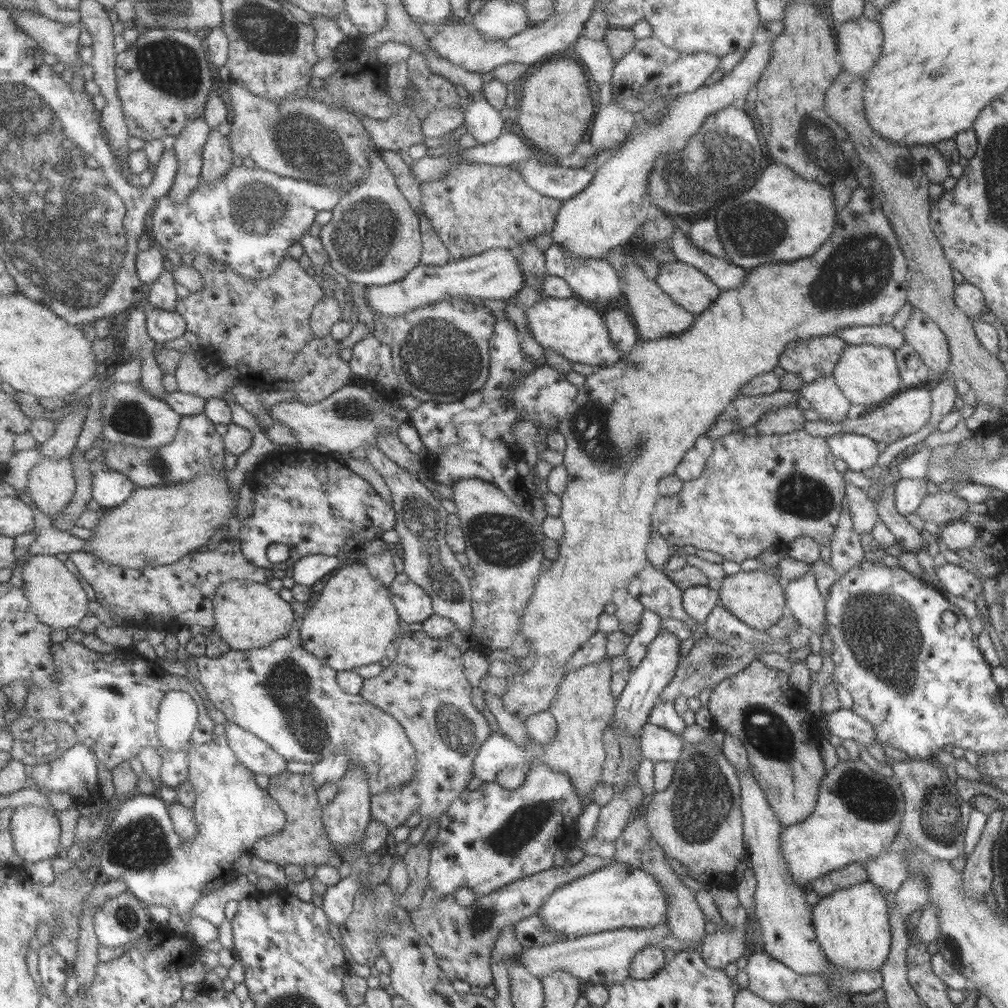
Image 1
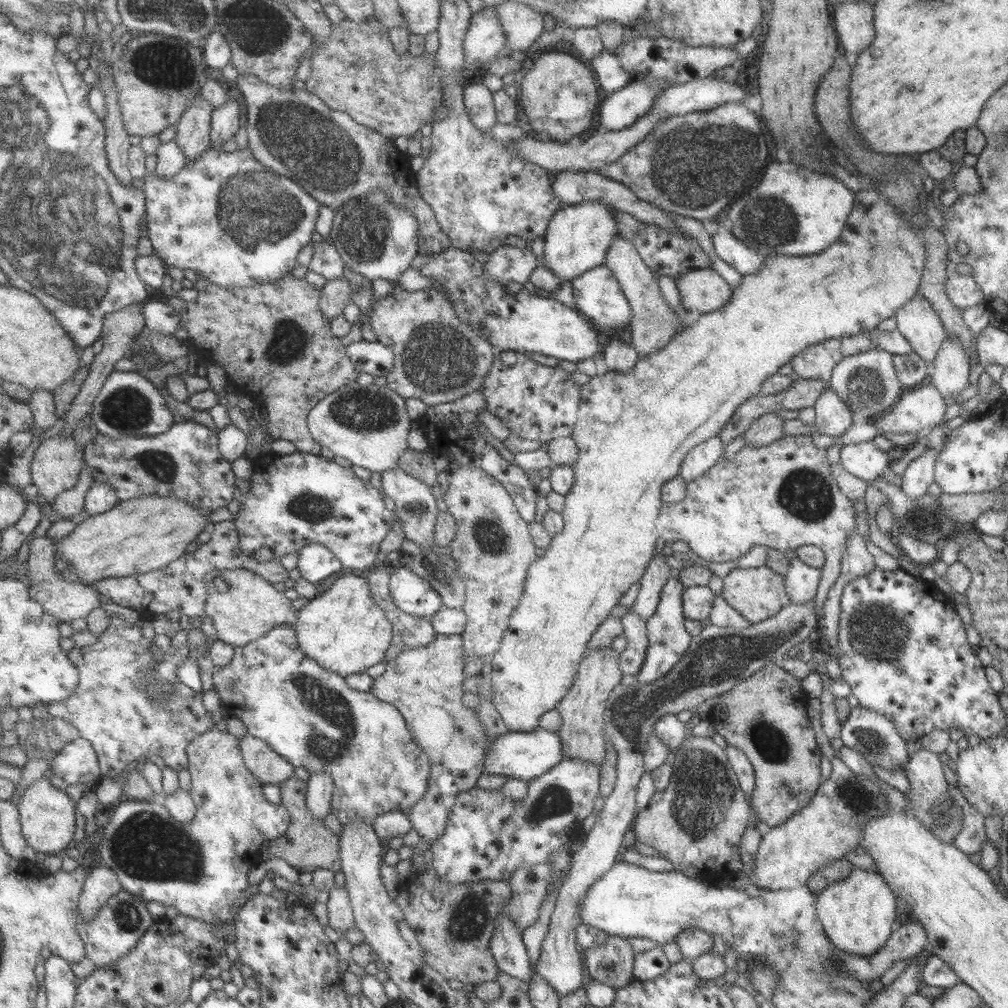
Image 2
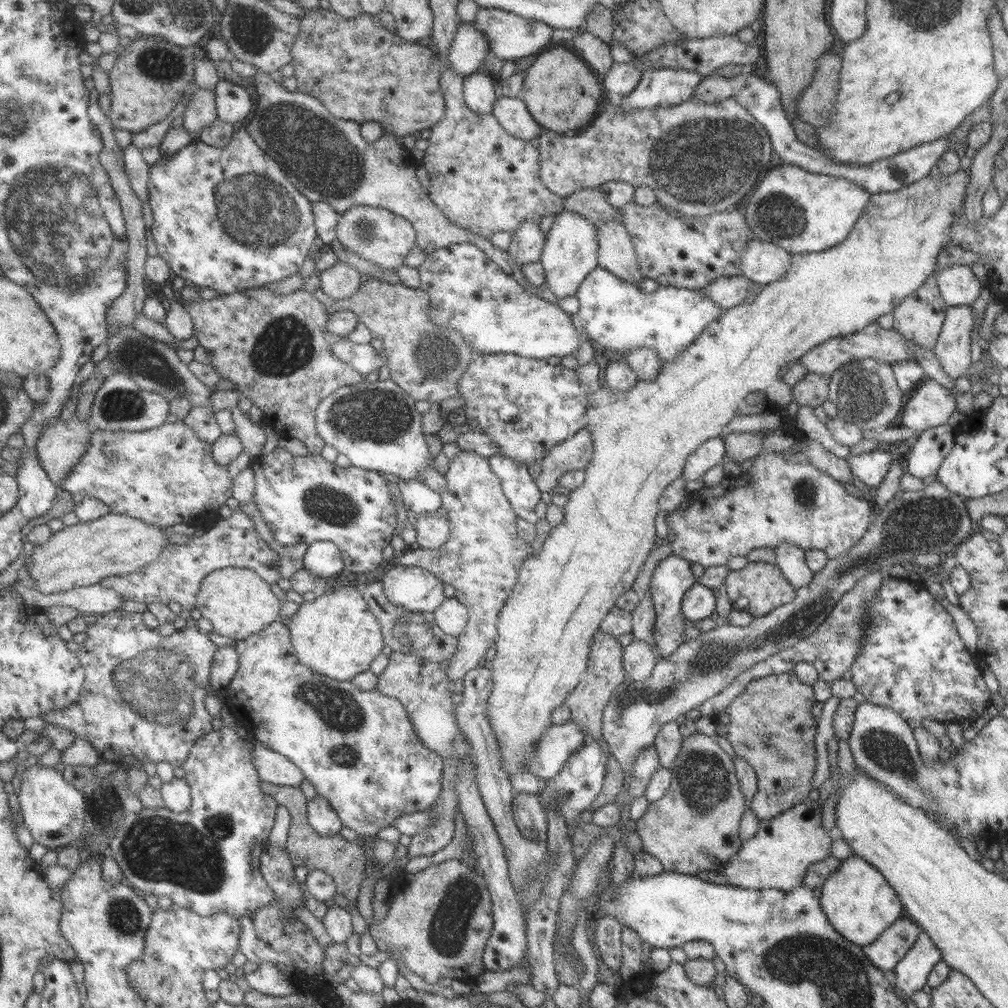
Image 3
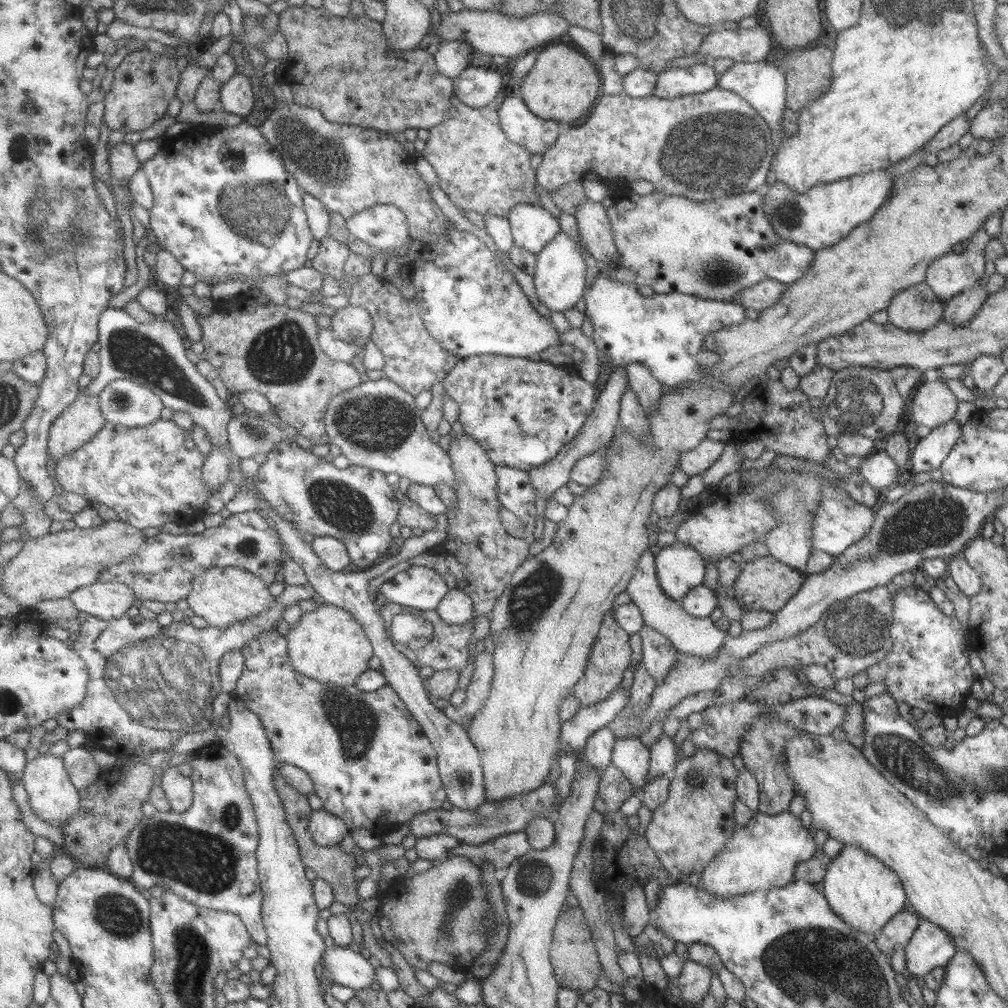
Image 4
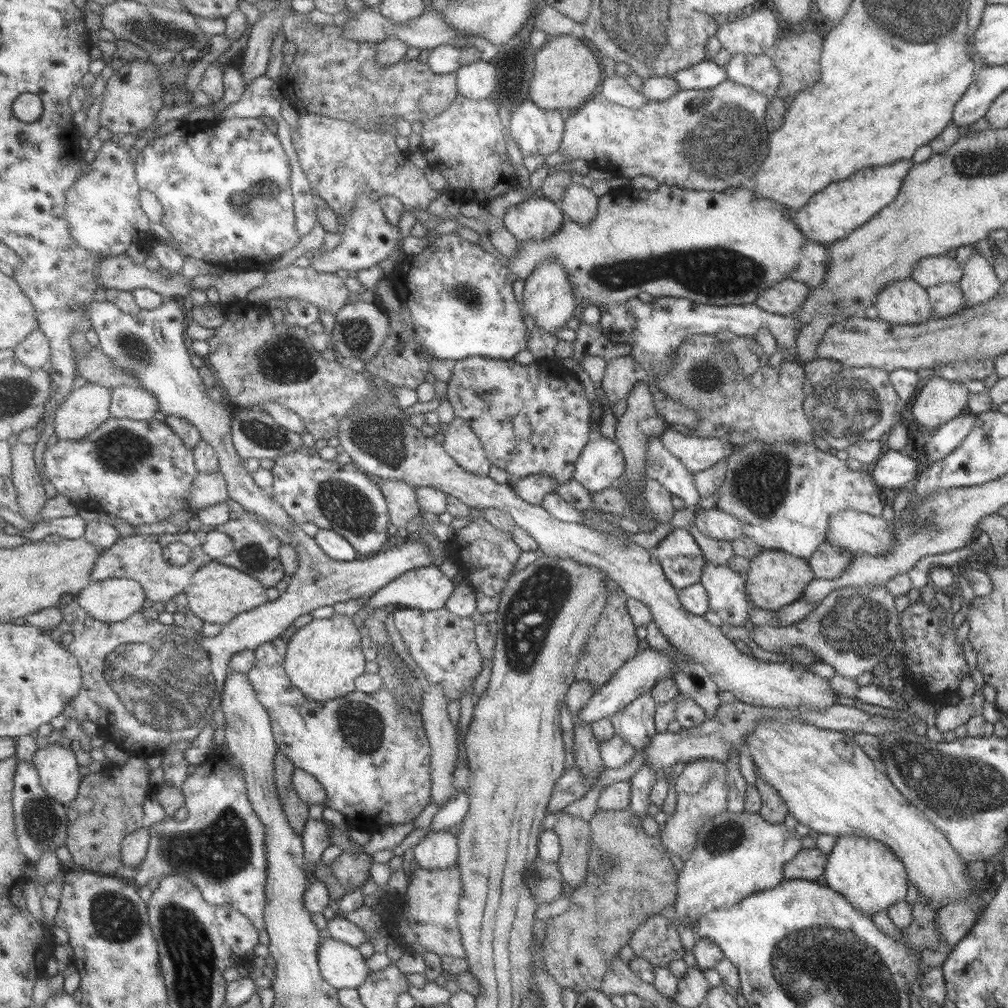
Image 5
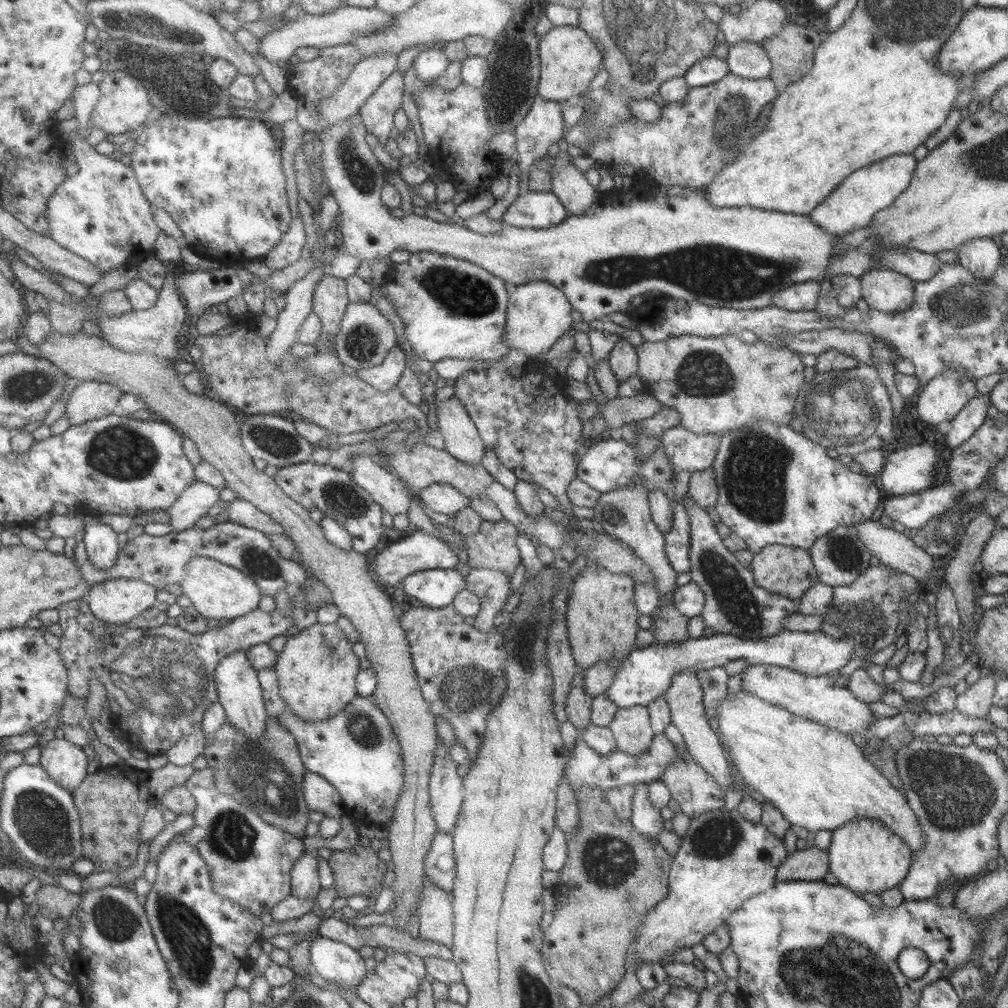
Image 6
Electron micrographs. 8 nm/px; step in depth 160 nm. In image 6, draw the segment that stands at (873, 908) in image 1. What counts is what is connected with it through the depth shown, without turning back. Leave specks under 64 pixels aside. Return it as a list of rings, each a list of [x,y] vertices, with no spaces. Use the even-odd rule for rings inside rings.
[[[854,818],[832,831],[828,854],[828,869],[837,878],[837,884],[863,897],[865,893],[879,893],[896,888],[911,866],[909,847],[878,820]]]

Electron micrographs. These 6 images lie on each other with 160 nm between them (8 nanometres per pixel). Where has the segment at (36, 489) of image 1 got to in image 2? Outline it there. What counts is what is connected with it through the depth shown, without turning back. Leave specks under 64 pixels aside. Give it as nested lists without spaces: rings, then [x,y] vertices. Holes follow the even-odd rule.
[[[74,436],[70,438],[54,437],[41,443],[35,450],[31,461],[31,478],[44,500],[55,502],[56,498],[67,490],[71,490],[80,482],[80,474],[86,460],[85,448],[82,448]]]

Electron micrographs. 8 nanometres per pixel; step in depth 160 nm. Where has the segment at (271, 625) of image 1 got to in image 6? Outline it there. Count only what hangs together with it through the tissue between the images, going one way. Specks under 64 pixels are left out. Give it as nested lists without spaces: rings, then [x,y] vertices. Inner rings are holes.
[[[197,556],[187,564],[185,577],[180,586],[198,613],[207,620],[213,619],[221,623],[255,611],[264,595],[260,585],[248,573],[208,556]]]

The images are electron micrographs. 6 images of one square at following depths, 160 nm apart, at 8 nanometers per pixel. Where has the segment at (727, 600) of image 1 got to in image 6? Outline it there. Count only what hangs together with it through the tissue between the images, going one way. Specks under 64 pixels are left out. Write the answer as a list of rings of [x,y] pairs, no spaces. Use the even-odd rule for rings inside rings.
[[[768,544],[753,555],[749,566],[755,584],[771,594],[799,599],[818,581],[808,550],[782,544]]]

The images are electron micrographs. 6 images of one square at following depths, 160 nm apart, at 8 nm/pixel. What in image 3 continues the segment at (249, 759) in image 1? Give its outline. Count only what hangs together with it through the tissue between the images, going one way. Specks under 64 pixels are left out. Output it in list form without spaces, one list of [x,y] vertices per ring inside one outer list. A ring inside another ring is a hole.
[[[260,741],[255,744],[252,758],[262,781],[279,786],[301,786],[306,779],[300,766]]]

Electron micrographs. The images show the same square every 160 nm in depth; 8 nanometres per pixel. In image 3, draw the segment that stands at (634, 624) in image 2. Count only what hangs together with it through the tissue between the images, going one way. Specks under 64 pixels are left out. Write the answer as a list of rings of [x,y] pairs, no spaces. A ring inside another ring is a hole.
[[[641,640],[627,644],[622,652],[622,668],[624,675],[633,682],[641,682],[653,672],[654,664],[658,661],[654,650]]]

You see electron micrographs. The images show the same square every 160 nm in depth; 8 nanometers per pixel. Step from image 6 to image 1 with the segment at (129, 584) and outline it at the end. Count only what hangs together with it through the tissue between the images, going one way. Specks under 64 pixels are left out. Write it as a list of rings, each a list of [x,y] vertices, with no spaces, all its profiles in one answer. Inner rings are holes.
[[[33,555],[23,568],[23,588],[29,597],[31,606],[37,610],[39,621],[55,628],[66,629],[79,627],[91,614],[92,602],[87,599],[87,592],[79,582],[79,574],[74,568],[67,568],[65,561],[57,556]]]

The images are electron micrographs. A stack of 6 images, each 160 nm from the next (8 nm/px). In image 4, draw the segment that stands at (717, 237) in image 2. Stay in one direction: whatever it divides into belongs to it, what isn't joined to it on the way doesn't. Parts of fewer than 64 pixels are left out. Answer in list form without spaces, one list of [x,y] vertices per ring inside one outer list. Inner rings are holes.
[[[781,239],[756,255],[765,279],[787,285],[799,280],[809,270],[814,251]]]

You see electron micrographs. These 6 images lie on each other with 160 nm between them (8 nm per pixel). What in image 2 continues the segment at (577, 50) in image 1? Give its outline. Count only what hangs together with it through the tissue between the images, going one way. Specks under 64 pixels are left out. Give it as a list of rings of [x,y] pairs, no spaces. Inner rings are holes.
[[[603,49],[590,58],[592,73],[602,95],[608,95],[629,83],[629,75],[623,70],[613,52]]]

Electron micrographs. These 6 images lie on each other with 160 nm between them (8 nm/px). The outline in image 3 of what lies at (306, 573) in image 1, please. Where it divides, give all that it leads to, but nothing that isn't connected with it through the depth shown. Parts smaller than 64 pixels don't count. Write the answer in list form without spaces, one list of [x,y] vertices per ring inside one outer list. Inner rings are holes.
[[[321,540],[308,545],[303,557],[305,569],[318,578],[331,578],[337,576],[346,568],[341,549],[330,540]]]

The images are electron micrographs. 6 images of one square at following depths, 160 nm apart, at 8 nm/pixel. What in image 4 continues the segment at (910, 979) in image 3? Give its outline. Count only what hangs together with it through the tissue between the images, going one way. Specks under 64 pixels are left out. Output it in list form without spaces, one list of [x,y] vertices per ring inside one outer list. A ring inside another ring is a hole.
[[[920,919],[903,952],[910,976],[921,978],[933,968],[944,967],[956,950],[944,930],[928,920]]]

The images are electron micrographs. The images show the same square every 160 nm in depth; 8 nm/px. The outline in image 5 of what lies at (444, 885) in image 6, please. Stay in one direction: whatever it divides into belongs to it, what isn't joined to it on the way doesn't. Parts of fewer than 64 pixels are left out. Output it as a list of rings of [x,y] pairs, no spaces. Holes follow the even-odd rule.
[[[430,830],[413,847],[413,859],[424,869],[452,867],[458,857],[457,837],[447,830]]]

